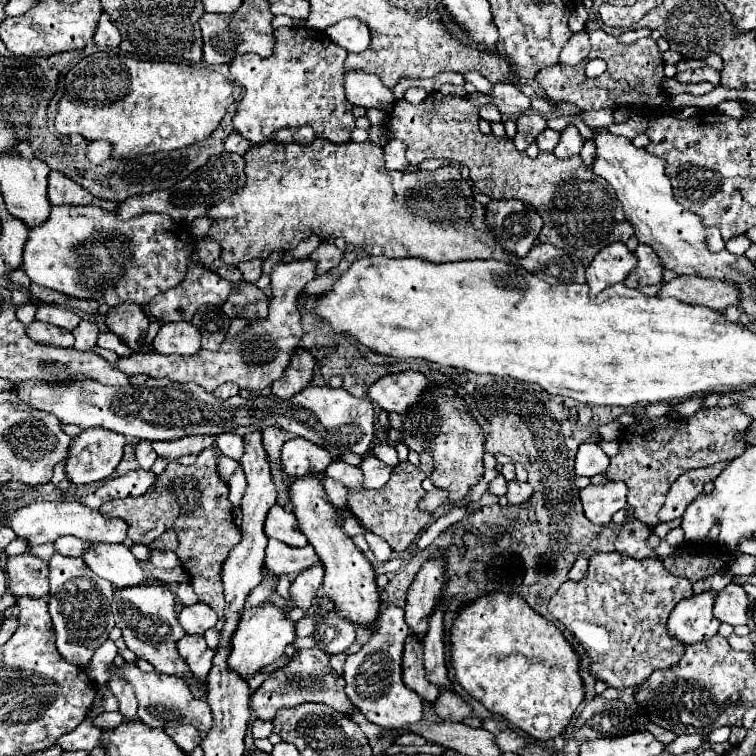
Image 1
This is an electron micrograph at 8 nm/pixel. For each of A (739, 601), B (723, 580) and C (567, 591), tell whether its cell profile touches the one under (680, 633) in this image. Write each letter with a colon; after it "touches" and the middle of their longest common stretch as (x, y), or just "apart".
A: touches (712, 610)
B: touches (704, 592)
C: touches (668, 619)

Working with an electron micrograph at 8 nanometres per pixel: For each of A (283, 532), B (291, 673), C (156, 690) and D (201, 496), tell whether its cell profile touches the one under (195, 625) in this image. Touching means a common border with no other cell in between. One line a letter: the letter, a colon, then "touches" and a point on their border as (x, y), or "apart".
A: apart
B: apart
C: apart
D: touches (212, 610)

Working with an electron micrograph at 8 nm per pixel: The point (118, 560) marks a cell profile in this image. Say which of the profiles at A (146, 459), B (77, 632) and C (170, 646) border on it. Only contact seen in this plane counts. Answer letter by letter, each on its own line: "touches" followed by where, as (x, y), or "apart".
A: apart
B: touches (97, 575)
C: touches (134, 585)

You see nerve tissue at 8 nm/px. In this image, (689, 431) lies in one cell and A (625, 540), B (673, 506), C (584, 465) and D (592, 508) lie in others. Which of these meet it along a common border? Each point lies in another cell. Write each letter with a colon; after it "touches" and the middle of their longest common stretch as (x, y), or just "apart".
A: touches (640, 520)
B: touches (677, 478)
C: touches (608, 466)
D: touches (626, 486)

